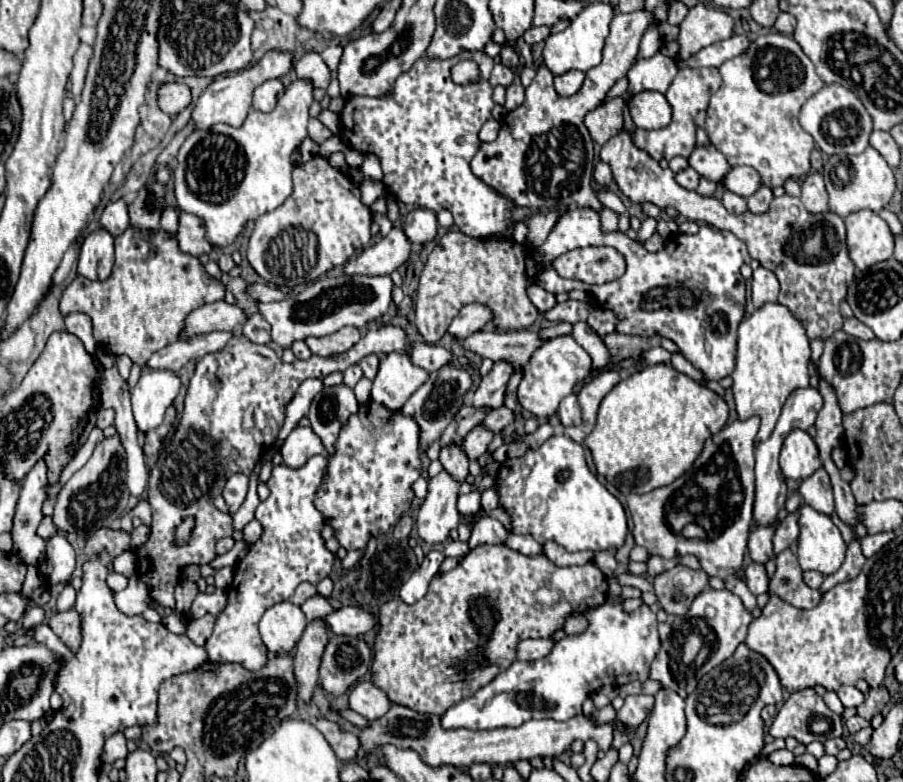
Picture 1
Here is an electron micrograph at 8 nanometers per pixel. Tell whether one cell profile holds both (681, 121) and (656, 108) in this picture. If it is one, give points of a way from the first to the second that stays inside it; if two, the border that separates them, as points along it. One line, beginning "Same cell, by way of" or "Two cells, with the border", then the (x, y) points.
Two cells, with the border (635, 128), (659, 130), (667, 128), (672, 123), (672, 106), (670, 106), (665, 94)

